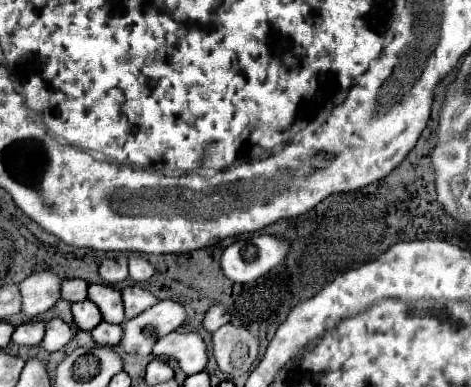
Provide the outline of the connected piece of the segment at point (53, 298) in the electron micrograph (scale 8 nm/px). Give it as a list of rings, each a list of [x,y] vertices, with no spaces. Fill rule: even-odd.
[[[41,270],[33,272],[29,278],[25,278],[19,288],[21,288],[21,298],[23,298],[23,314],[29,318],[35,318],[49,308],[57,304],[61,298],[61,282],[63,278],[57,276],[55,272]]]

